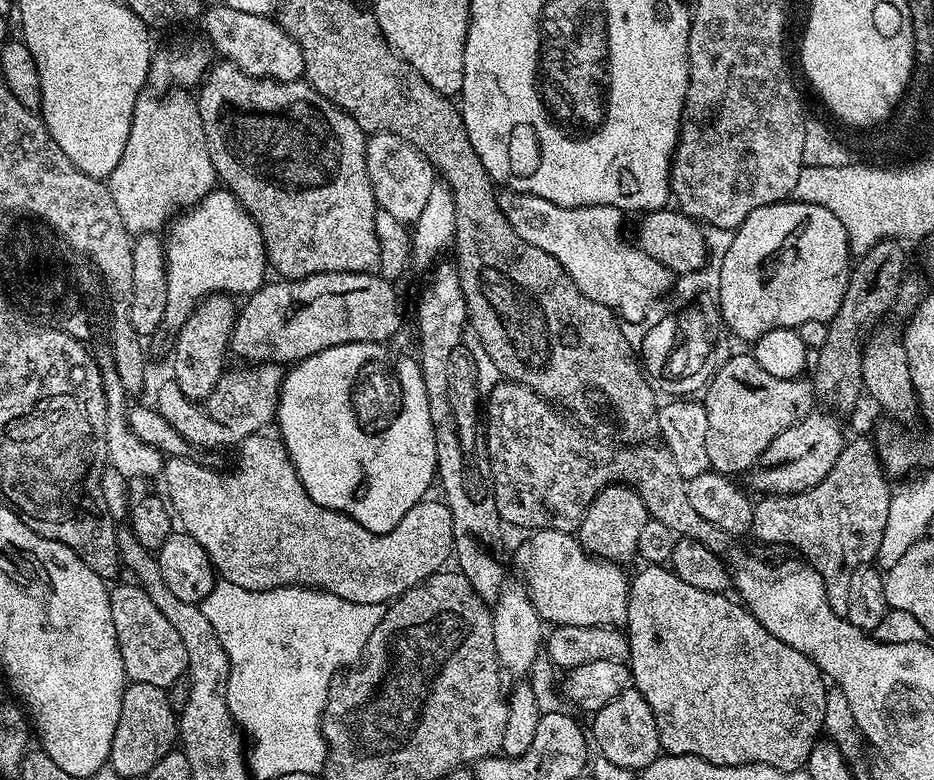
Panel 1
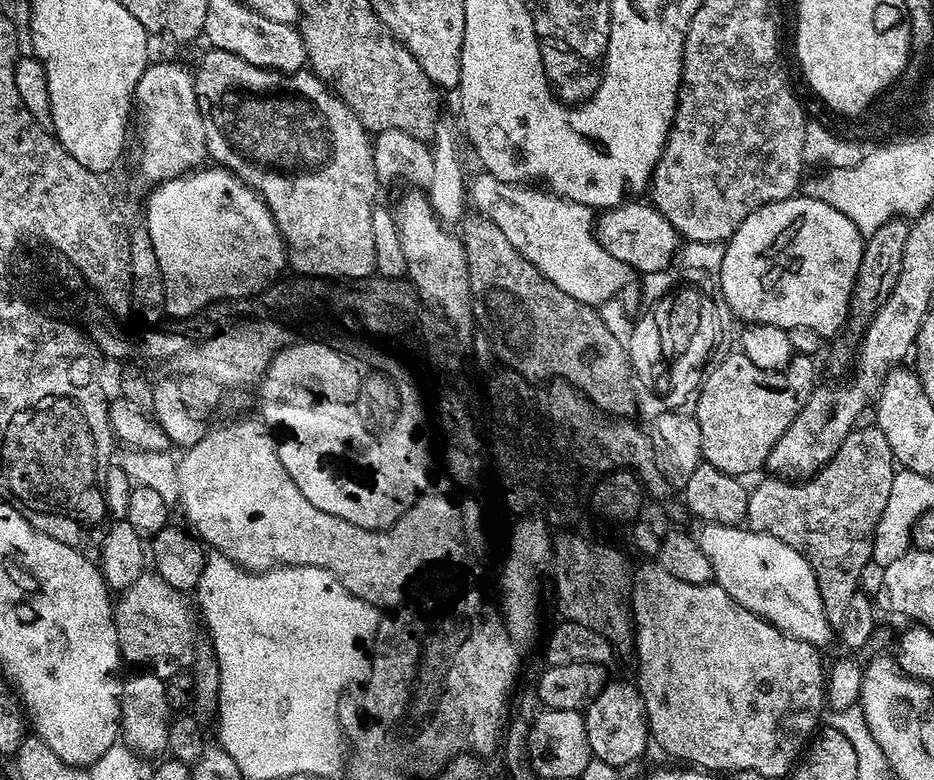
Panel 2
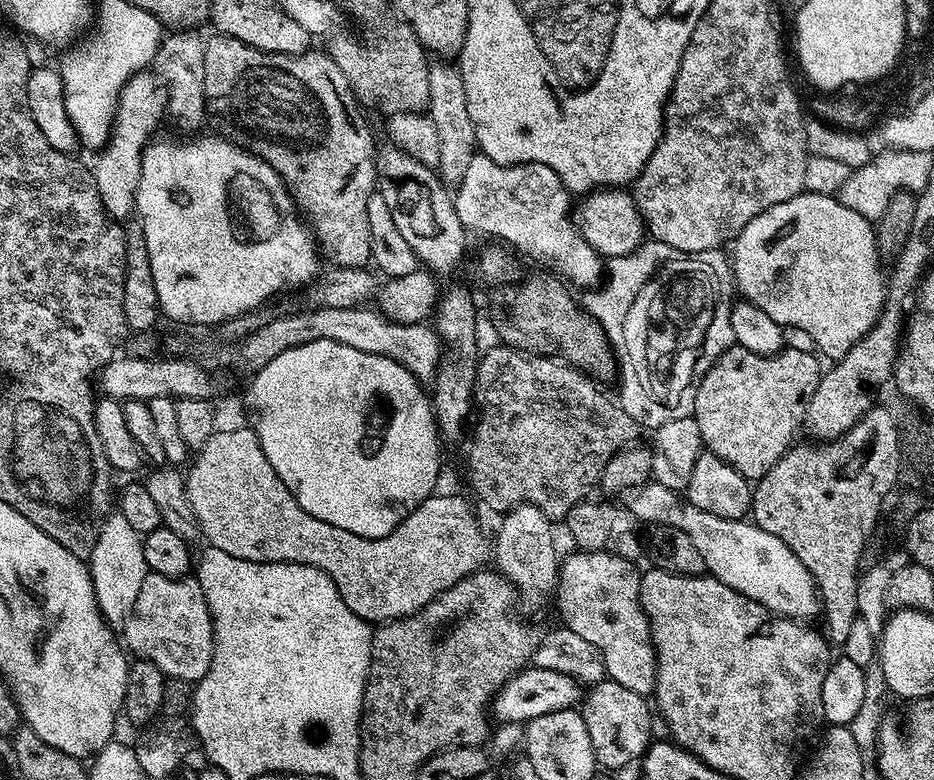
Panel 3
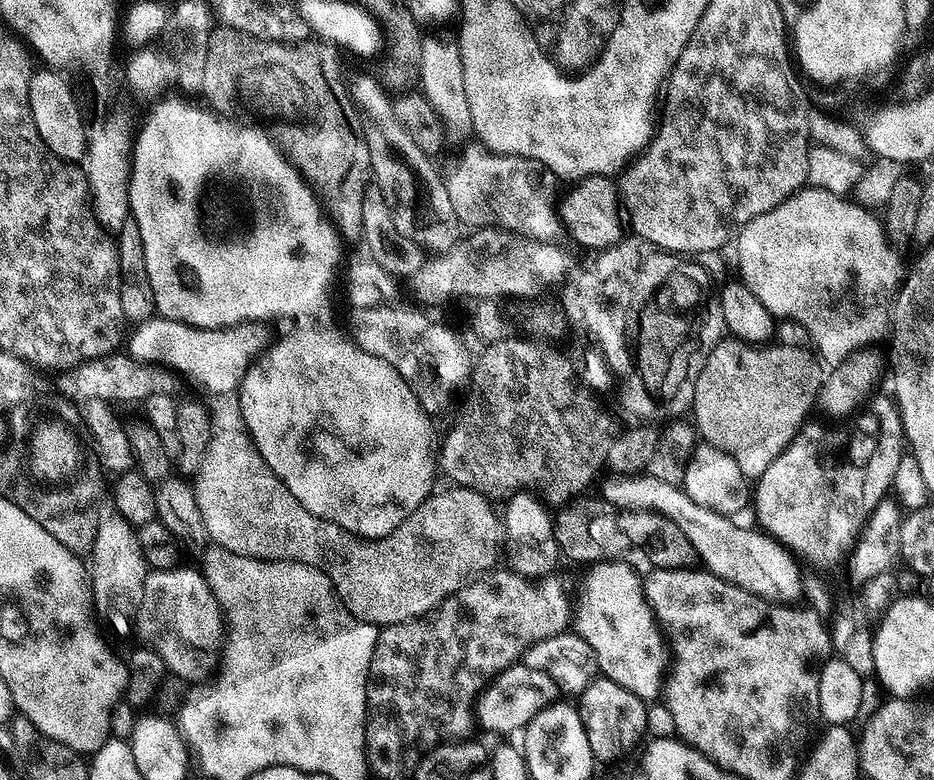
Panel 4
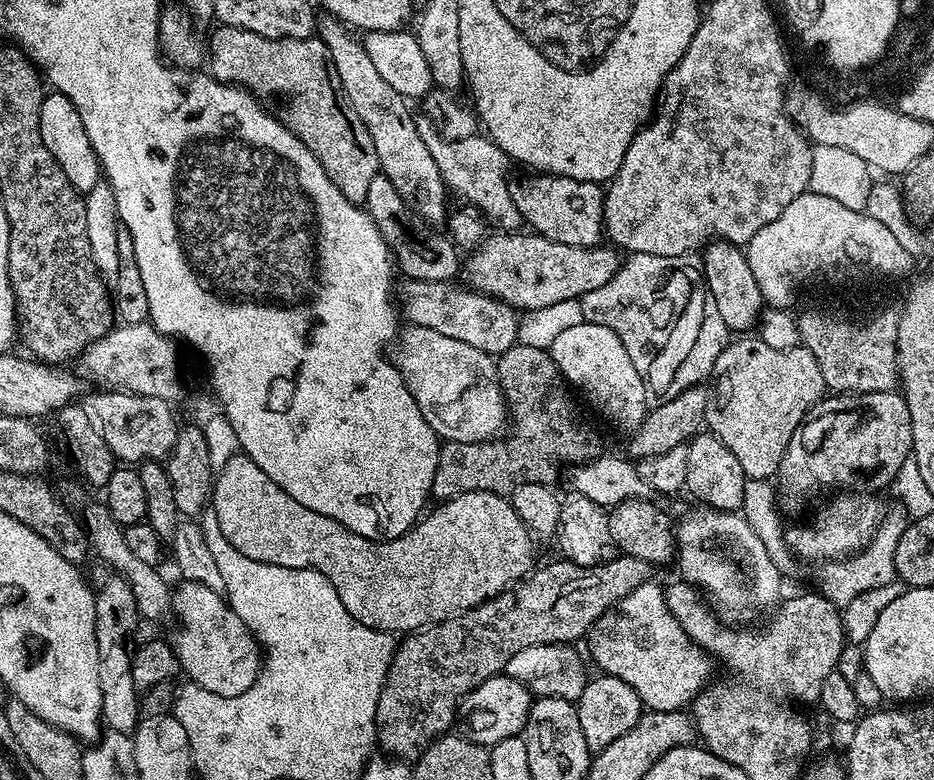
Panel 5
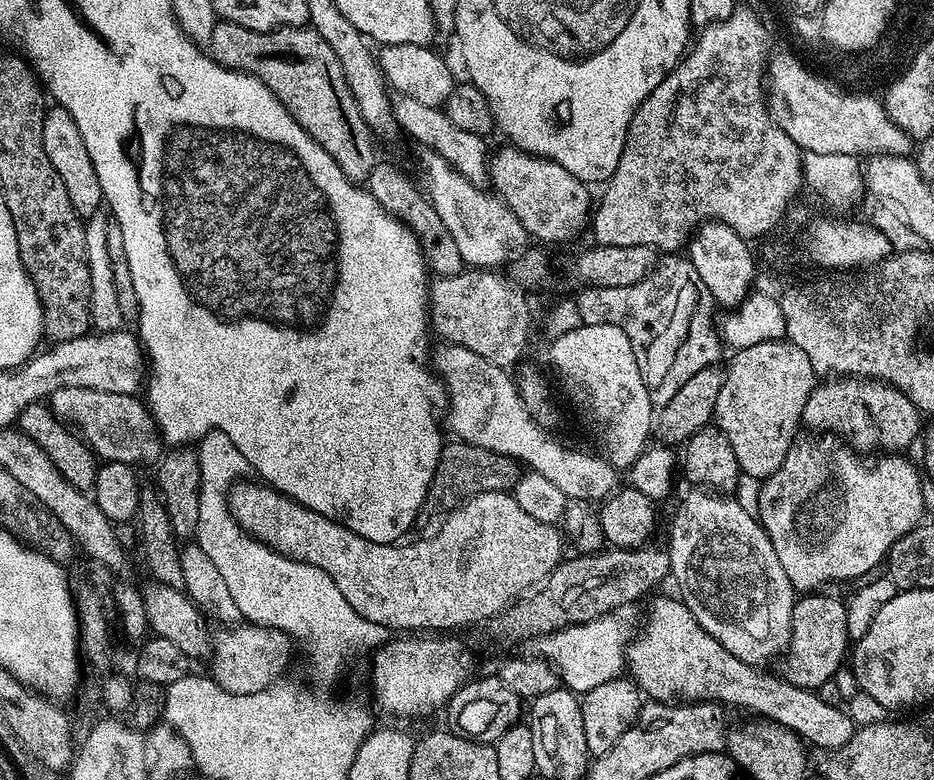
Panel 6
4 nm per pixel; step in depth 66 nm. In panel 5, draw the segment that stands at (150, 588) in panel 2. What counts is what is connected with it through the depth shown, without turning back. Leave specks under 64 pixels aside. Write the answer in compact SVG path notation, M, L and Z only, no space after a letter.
M189 580L181 585L172 596L172 608L180 615L181 628L170 643L183 675L188 675L197 689L219 696L237 696L252 688L262 667L262 648L252 631L229 608L221 593Z

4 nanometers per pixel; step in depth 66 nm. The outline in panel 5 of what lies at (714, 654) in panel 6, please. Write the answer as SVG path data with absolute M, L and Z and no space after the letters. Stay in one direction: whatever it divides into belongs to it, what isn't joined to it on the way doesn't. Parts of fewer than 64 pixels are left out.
M655 582L638 586L618 605L618 610L609 610L596 619L586 643L592 647L592 660L606 676L617 676L638 694L641 705L654 712L678 712L687 709L703 688L708 687L712 676L713 657L698 647L682 630L678 618L670 614L670 606L664 600L665 589Z

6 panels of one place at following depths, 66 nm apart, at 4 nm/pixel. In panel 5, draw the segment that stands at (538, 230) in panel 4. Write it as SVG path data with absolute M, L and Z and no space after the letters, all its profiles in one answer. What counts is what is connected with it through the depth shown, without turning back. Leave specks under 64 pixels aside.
M427 114L416 120L416 130L422 142L426 142L426 150L438 162L438 170L442 174L447 191L457 192L465 205L471 206L480 213L485 221L497 224L500 230L516 230L522 221L510 194L510 175L508 155L487 135L477 134L458 141L446 141L440 136L439 130L432 124Z

